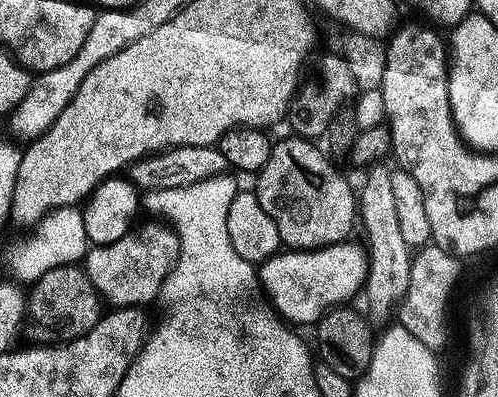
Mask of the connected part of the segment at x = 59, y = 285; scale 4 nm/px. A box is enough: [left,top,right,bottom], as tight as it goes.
[27,267,105,346]

